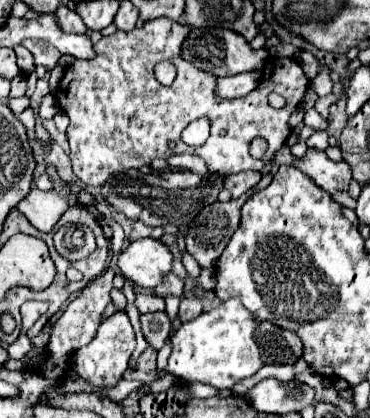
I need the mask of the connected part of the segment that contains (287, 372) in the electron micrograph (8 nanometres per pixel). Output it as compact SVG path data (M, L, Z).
M286 364L286 365L264 365L254 376L243 380L241 383L242 391L248 391L261 380L268 378L268 377L275 377L280 381L289 381L295 377L295 373L293 368Z

